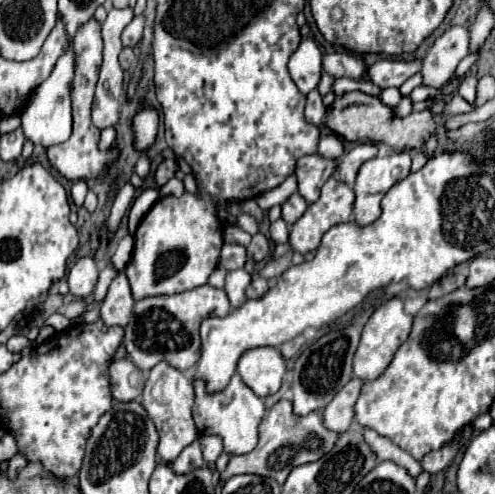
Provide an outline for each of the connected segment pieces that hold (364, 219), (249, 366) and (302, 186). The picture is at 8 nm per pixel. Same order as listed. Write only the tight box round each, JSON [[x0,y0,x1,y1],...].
[[353,151,411,225],[237,347,285,397],[295,153,341,203]]

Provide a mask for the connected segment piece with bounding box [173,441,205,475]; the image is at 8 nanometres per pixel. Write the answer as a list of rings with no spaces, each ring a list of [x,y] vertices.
[[[195,441],[195,443],[191,443],[189,447],[185,447],[181,451],[179,459],[175,459],[175,463],[173,463],[173,469],[177,473],[185,475],[185,473],[191,473],[191,471],[195,471],[195,469],[199,469],[203,465],[205,465],[205,461],[201,457],[201,447],[199,447],[199,441]]]

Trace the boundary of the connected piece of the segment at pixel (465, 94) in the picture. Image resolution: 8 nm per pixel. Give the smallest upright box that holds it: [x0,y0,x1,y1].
[457,73,477,103]

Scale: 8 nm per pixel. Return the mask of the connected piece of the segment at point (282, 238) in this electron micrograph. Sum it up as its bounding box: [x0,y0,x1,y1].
[269,219,289,245]

